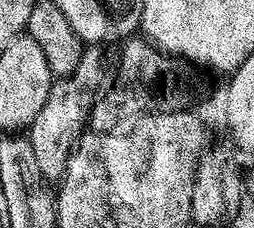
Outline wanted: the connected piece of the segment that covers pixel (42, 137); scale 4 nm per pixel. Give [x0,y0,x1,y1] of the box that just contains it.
[27,46,106,182]

